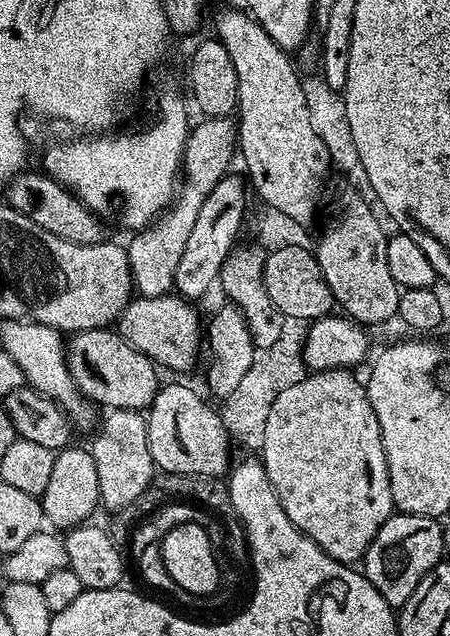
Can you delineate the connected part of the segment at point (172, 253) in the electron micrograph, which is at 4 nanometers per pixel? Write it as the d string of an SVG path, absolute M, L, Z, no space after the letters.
M232 117L228 118L205 118L201 120L201 123L194 125L189 132L189 139L185 142L185 151L183 152L183 156L181 157L181 174L183 177L180 179L177 193L171 203L171 205L154 221L152 224L145 227L143 230L136 231L132 235L133 238L130 242L127 242L127 249L129 251L129 263L131 264L131 276L133 277L133 289L136 291L140 297L143 298L158 298L159 296L163 296L164 294L170 293L174 289L173 281L175 280L175 268L179 264L179 259L183 257L183 248L187 244L187 240L191 233L191 227L195 225L196 218L199 217L199 208L203 208L203 200L207 200L207 196L211 193L211 188L215 188L215 184L219 184L219 180L222 176L227 173L230 173L231 166L229 166L229 161L232 158L235 158L235 151L238 149L239 143L237 140L237 122L234 121Z

